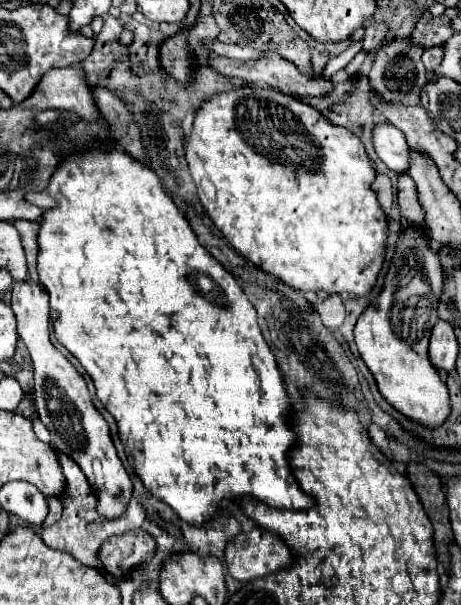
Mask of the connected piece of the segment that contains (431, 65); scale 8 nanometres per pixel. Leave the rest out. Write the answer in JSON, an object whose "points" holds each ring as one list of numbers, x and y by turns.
{"points":[[433,47,433,49,423,51,423,65,429,73,433,73,439,67,441,59,443,59,443,49,441,47]]}

